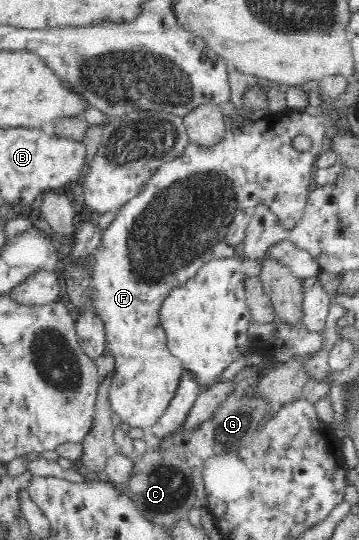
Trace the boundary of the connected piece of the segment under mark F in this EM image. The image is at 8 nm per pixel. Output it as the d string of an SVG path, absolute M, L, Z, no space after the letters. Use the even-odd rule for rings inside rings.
M296 111L268 113L263 119L245 121L242 129L237 129L233 121L227 119L226 127L226 137L217 145L197 147L189 143L181 157L155 171L142 193L114 213L112 221L104 228L101 249L93 255L87 268L75 268L69 263L65 264L67 267L62 263L57 267L69 301L78 308L83 304L93 304L97 316L103 320L106 349L115 359L108 391L110 406L121 421L131 427L147 429L155 425L183 377L183 364L171 355L164 327L159 321L163 301L172 290L183 287L189 279L203 272L209 261L234 257L234 248L243 243L255 207L266 205L283 229L295 227L303 217L310 195L313 163L321 148L328 144L324 138L327 130L325 120ZM299 133L311 139L311 147L307 151L299 151L293 145Z

